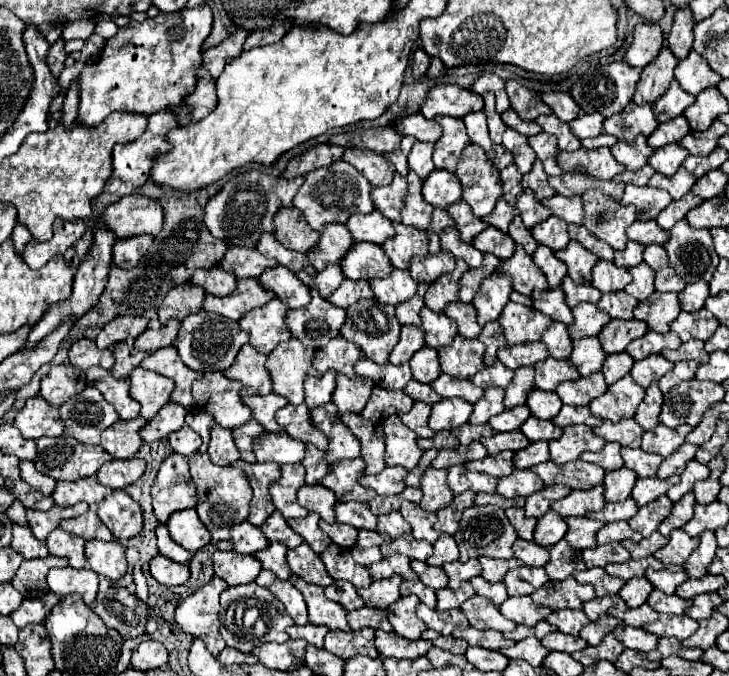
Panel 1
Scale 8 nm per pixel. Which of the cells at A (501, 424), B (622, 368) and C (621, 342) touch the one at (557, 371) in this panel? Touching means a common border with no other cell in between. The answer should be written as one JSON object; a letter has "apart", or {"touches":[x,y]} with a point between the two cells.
{"A":"apart","B":"apart","C":"apart"}

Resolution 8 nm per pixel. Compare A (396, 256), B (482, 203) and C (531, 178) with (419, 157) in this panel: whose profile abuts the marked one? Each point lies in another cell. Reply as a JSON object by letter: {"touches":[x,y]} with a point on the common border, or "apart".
{"A":"apart","B":"apart","C":"apart"}

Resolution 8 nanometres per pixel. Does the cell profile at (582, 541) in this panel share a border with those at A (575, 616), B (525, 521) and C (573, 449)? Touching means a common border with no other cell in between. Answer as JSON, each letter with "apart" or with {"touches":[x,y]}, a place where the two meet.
{"A":"apart","B":"apart","C":"apart"}

